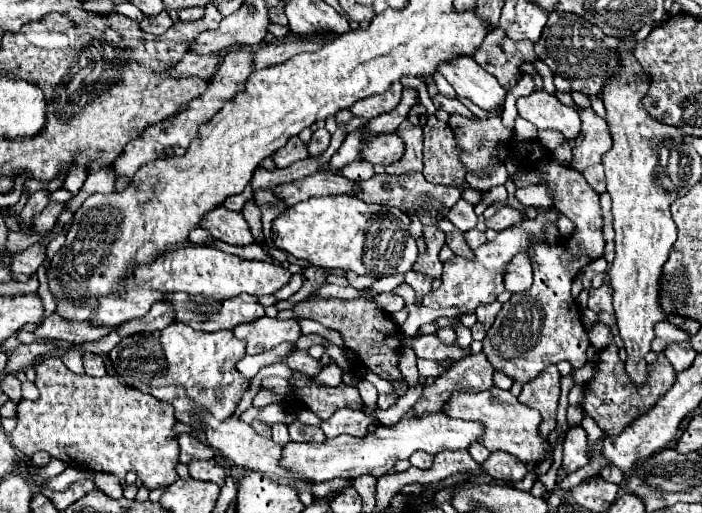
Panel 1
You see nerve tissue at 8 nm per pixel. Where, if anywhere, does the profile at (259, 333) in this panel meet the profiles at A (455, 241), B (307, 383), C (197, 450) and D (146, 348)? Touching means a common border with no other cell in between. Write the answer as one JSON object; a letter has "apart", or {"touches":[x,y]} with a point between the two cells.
{"A":"apart","B":"apart","C":"apart","D":{"touches":[241,340]}}

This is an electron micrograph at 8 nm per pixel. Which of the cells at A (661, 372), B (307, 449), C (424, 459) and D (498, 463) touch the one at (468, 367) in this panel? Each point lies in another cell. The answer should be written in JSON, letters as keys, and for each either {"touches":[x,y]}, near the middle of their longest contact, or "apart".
{"A":"apart","B":{"touches":[423,414]},"C":"apart","D":"apart"}

